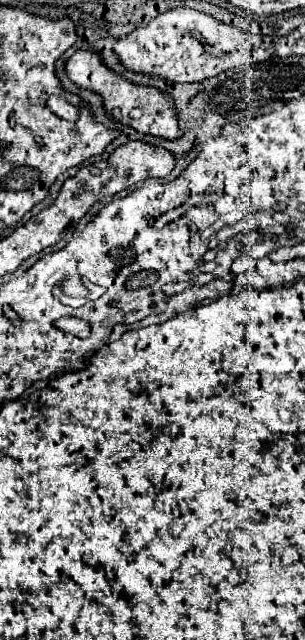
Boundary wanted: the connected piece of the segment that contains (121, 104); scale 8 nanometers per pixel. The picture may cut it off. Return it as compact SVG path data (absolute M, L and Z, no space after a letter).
M91 49L77 51L67 61L67 73L69 73L69 79L75 81L79 87L85 87L85 89L89 87L89 89L97 91L99 95L103 95L107 115L113 117L115 121L129 125L139 133L151 133L151 135L159 135L165 139L179 139L183 135L183 131L179 127L179 119L177 119L177 115L179 115L177 105L167 91L127 81L125 77L121 77L113 69L109 69L97 51L91 51Z

